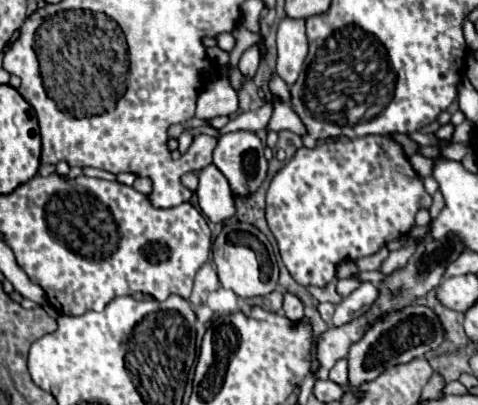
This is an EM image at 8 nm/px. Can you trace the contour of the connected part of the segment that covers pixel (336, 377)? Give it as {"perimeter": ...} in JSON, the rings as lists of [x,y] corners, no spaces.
{"perimeter":[[[340,359],[332,369],[330,369],[330,379],[338,385],[346,385],[346,379],[348,379],[348,365],[346,365],[346,359]]]}

